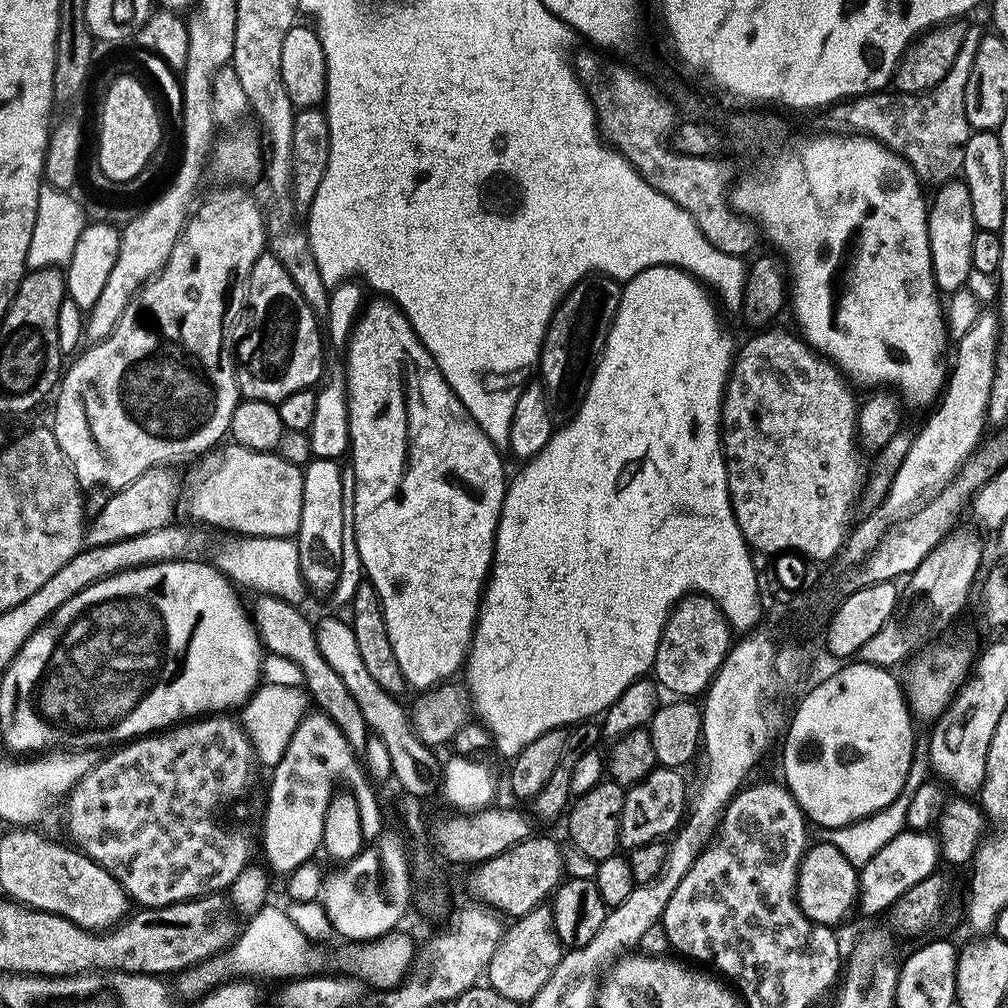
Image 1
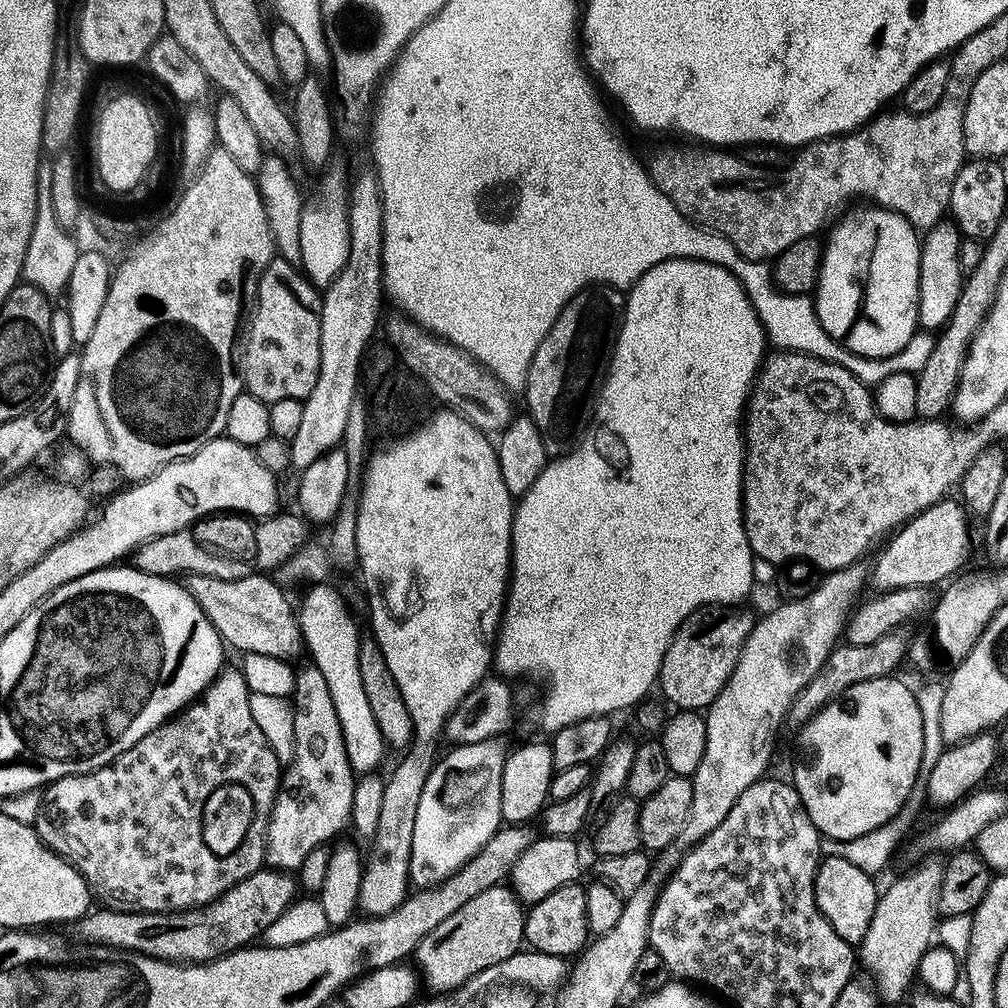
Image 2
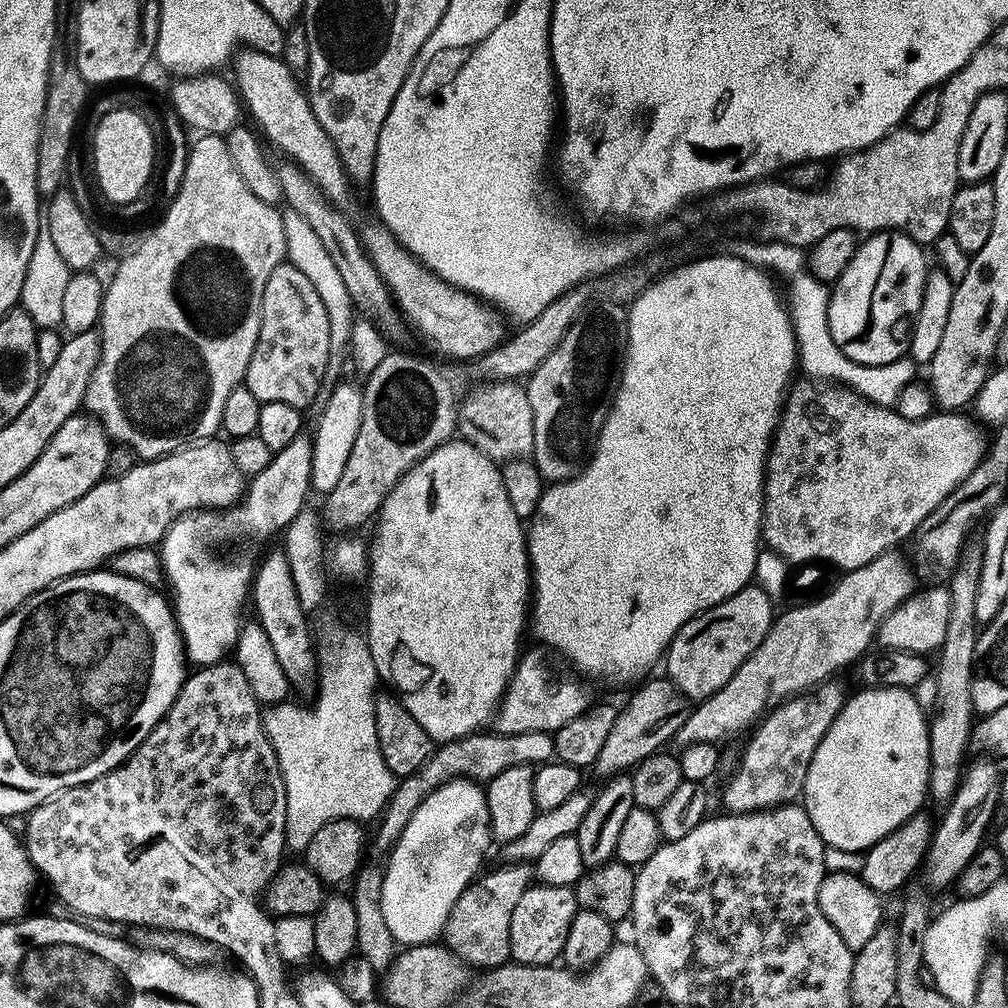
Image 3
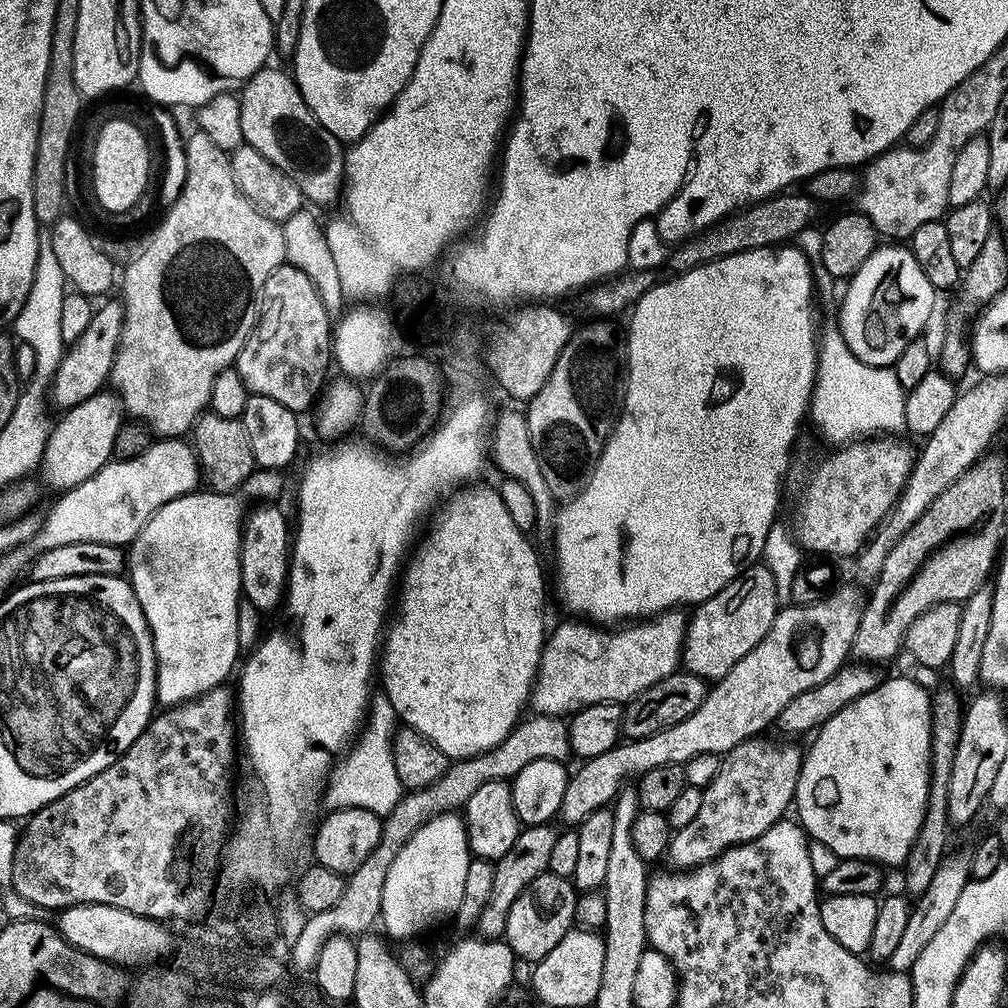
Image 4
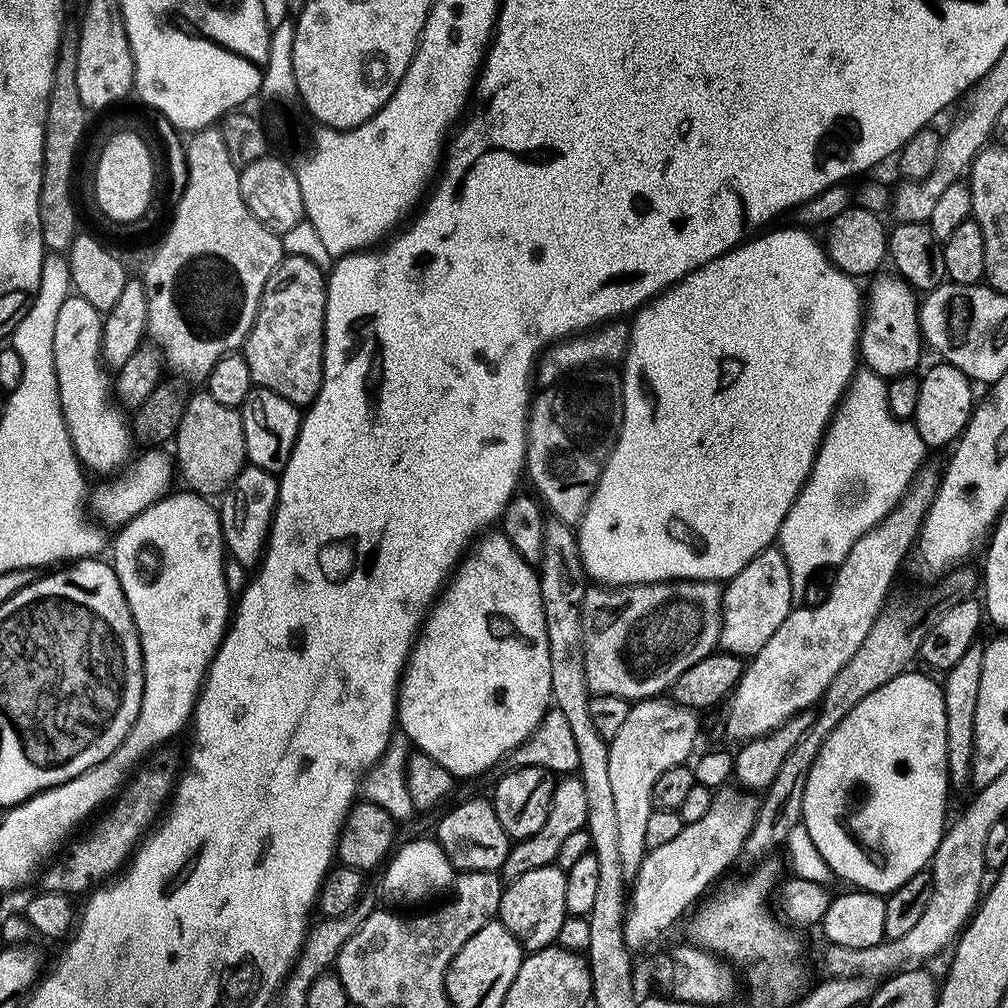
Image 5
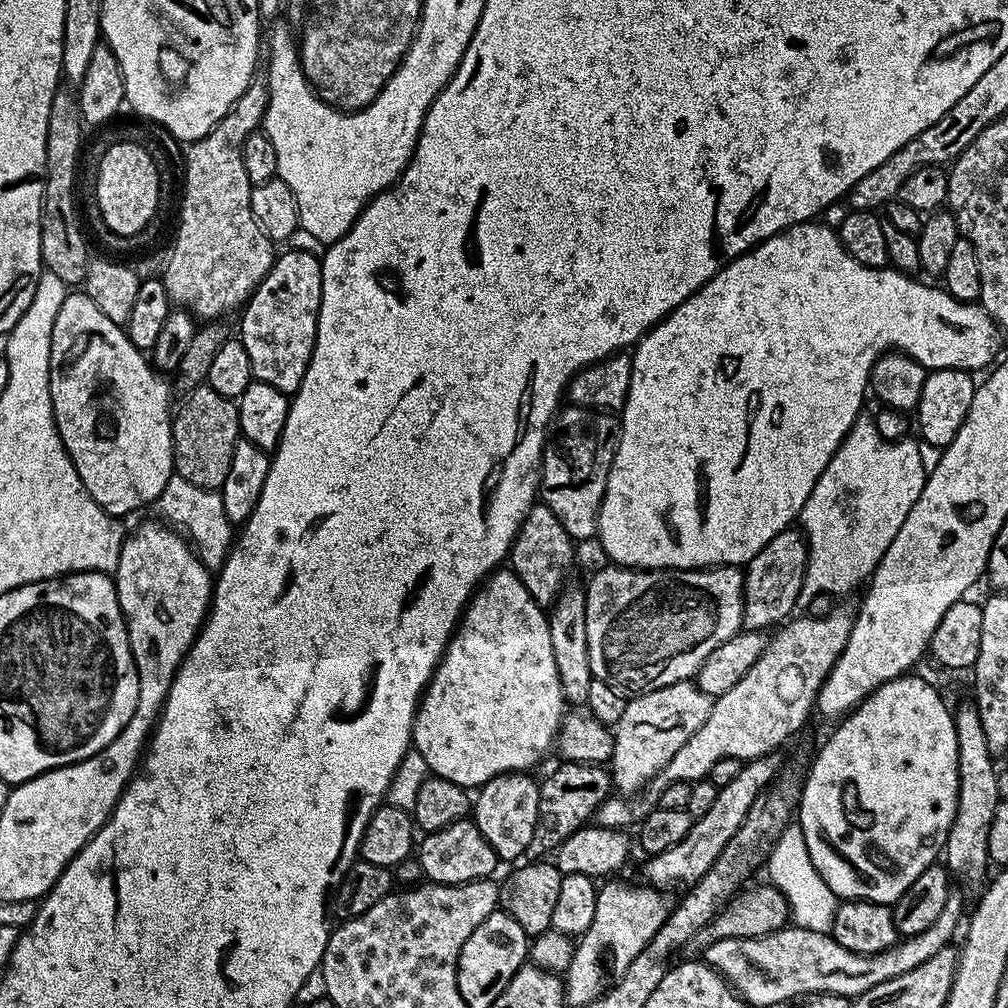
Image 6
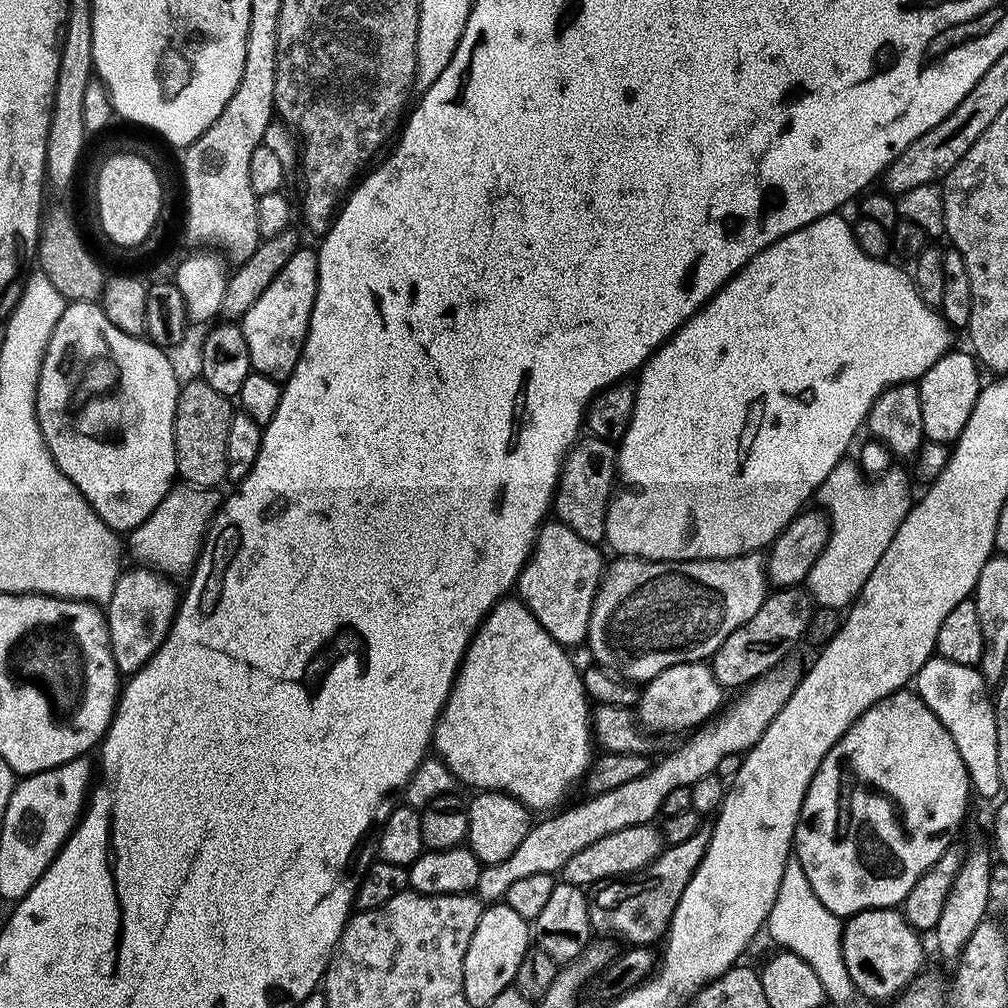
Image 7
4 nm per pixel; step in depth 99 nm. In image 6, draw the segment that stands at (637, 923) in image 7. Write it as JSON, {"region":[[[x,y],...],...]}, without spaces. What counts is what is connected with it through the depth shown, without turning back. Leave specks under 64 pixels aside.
{"region":[[[769,754],[747,761],[727,786],[719,788],[714,798],[714,806],[710,806],[710,810],[706,810],[704,816],[693,819],[690,834],[686,834],[686,838],[682,838],[678,846],[670,846],[670,850],[660,852],[647,861],[649,864],[644,868],[643,879],[649,885],[662,890],[671,884],[691,886],[699,882],[714,866],[714,862],[722,854],[730,838],[738,834],[756,799],[764,795],[768,785],[776,779],[782,767],[781,761],[776,761],[776,758],[775,755]]]}

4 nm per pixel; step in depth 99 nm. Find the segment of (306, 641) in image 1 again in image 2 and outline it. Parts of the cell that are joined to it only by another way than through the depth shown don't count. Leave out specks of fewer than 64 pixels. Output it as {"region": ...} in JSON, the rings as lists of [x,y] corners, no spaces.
{"region":[[[253,572],[246,577],[230,581],[208,575],[188,575],[182,583],[187,592],[198,602],[200,609],[210,618],[211,624],[218,630],[221,639],[231,649],[234,647],[242,654],[256,653],[290,662],[304,650],[299,617],[283,590],[269,578],[271,578],[269,575],[262,572]]]}

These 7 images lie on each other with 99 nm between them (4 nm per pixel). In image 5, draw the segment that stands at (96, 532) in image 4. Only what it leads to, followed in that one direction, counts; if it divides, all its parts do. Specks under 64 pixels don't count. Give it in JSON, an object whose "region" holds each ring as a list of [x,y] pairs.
{"region":[[[144,450],[140,457],[137,455],[119,474],[113,475],[105,484],[100,484],[90,492],[90,512],[97,516],[95,519],[101,525],[116,524],[122,526],[130,522],[142,510],[146,510],[154,502],[164,499],[173,487],[174,460],[164,450]]]}

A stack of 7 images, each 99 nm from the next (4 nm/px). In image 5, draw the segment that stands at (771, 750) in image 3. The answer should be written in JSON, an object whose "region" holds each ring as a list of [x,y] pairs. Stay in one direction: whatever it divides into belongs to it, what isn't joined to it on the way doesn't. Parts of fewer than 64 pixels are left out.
{"region":[[[725,786],[719,789],[712,797],[712,805],[702,818],[698,818],[698,822],[685,824],[678,838],[674,838],[674,842],[666,842],[644,853],[644,861],[641,862],[640,869],[634,873],[633,880],[636,881],[633,884],[631,881],[630,895],[626,900],[623,921],[625,947],[629,950],[637,950],[636,948],[646,947],[651,940],[658,939],[680,915],[683,917],[697,903],[695,900],[723,874],[735,860],[736,855],[741,855],[744,840],[756,821],[758,800],[757,797],[752,796],[755,795],[751,791],[741,790],[736,786]]]}

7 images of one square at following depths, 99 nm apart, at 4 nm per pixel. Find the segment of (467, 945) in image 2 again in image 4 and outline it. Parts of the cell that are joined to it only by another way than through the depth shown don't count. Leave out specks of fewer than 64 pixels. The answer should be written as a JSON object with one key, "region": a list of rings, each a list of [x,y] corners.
{"region":[[[548,824],[525,827],[518,834],[514,846],[510,846],[510,850],[506,850],[506,854],[501,860],[495,861],[494,888],[490,890],[490,898],[486,902],[486,906],[482,906],[482,914],[475,922],[475,927],[480,928],[481,937],[503,937],[506,918],[510,914],[510,906],[514,906],[514,898],[518,898],[518,894],[522,894],[522,890],[530,882],[534,882],[534,878],[538,878],[543,872],[548,871],[550,850],[554,850],[557,835],[557,829],[552,829],[552,826]]]}

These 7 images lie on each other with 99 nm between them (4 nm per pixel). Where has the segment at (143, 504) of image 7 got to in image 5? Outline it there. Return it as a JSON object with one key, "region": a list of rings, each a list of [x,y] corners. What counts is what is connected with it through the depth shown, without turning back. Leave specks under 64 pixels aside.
{"region":[[[68,296],[58,312],[58,322],[54,322],[54,370],[58,374],[58,398],[76,459],[89,473],[116,474],[133,455],[134,433],[125,409],[110,395],[110,376],[102,363],[100,347],[103,329],[100,310],[82,296]]]}

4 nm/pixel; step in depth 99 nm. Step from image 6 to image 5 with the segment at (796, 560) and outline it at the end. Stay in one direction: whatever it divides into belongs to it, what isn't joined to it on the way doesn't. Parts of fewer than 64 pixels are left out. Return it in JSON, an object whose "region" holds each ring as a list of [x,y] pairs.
{"region":[[[779,547],[764,548],[737,576],[723,585],[719,647],[732,656],[751,658],[766,646],[766,642],[770,642],[770,634],[786,622],[792,611],[790,566],[786,566],[786,558]]]}

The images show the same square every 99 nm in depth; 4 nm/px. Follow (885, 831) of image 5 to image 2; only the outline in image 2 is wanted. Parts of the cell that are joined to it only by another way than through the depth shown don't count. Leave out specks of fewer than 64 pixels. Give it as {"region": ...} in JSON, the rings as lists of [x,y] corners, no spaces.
{"region":[[[895,675],[870,678],[868,681],[860,681],[850,686],[839,697],[829,701],[820,709],[809,722],[799,729],[800,737],[796,740],[796,765],[792,768],[791,783],[796,793],[800,796],[802,806],[810,818],[810,822],[820,833],[821,837],[830,838],[829,841],[853,840],[862,834],[870,834],[870,830],[878,830],[887,820],[893,820],[901,808],[907,805],[907,796],[914,784],[915,775],[918,774],[919,764],[922,762],[922,750],[926,747],[924,740],[924,716],[920,713],[920,704],[916,696],[900,680],[895,680]]]}

